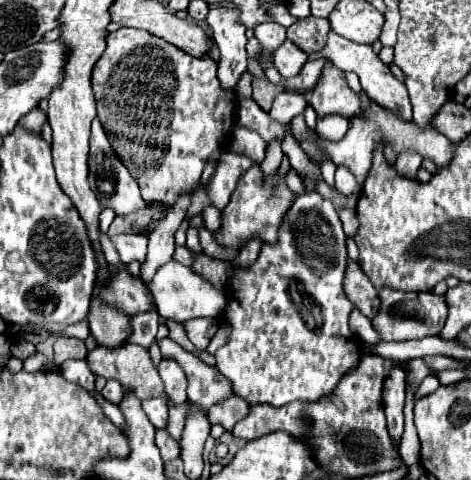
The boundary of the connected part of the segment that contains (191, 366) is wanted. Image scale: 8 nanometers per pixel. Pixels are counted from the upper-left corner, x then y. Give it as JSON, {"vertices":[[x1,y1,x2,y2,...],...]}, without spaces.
{"vertices":[[170,337,158,341,162,357,172,357,184,373,188,375,188,401,196,403,198,407,212,407,212,403,220,403,220,399,228,399,228,395,236,395,232,387,228,387,228,379,216,371,216,367,206,365,194,353,182,349]]}

